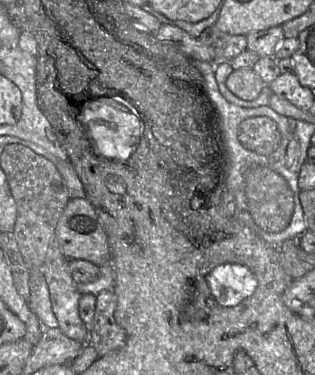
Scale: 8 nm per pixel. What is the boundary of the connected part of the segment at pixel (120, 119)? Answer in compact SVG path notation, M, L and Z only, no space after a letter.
M120 96L89 98L77 109L78 120L85 128L98 156L109 160L128 160L139 143L142 120L136 109Z

